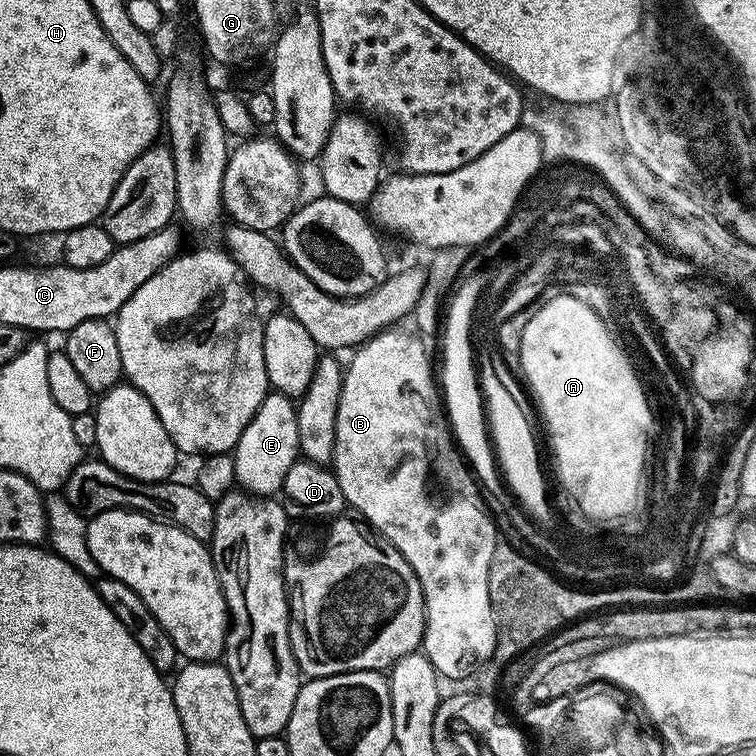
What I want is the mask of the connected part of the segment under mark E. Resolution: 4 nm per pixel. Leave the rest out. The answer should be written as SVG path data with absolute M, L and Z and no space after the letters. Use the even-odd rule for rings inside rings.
M275 390L269 391L246 430L242 430L242 438L235 446L235 483L254 496L275 497L286 478L286 470L290 470L290 466L298 459L299 451L298 422L293 397L283 396Z

